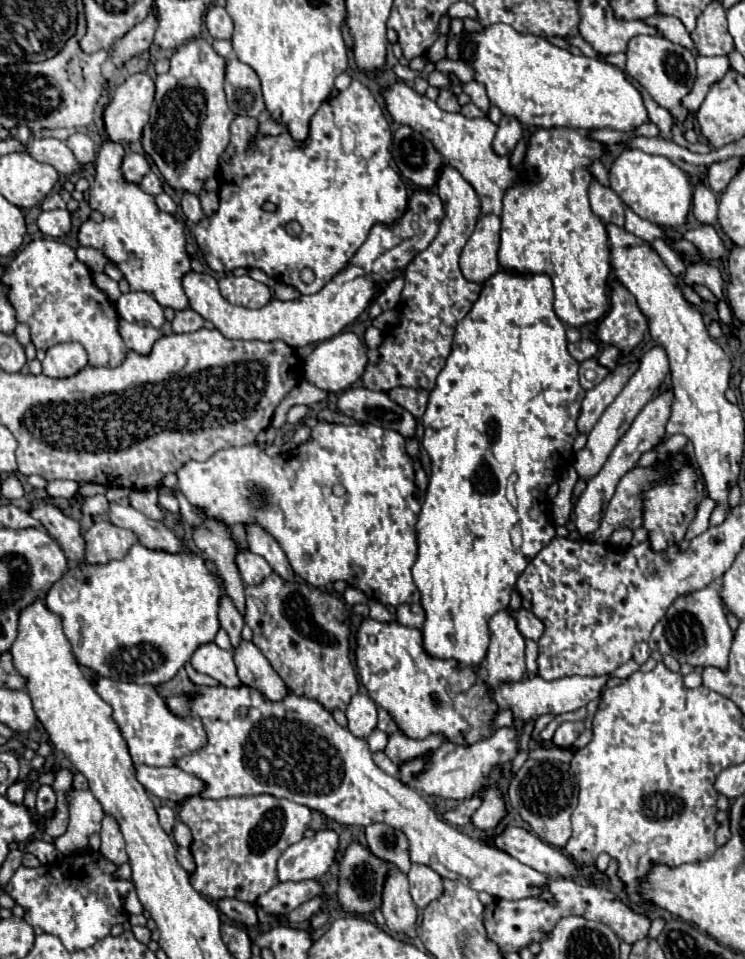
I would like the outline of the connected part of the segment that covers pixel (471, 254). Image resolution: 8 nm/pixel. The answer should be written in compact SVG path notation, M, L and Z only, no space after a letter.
M482 215L460 255L460 269L464 277L476 283L490 279L500 269L498 247L500 247L500 217Z

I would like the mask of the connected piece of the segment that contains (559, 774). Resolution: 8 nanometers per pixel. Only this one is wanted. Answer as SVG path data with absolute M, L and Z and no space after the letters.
M528 759L516 773L514 781L510 783L508 797L510 797L512 807L532 827L536 837L540 837L548 845L554 845L560 849L566 847L566 843L572 835L570 815L578 803L578 783L576 783L576 777L572 775L568 763Z

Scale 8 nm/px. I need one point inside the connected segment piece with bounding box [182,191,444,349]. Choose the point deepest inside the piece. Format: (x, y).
(313, 318)

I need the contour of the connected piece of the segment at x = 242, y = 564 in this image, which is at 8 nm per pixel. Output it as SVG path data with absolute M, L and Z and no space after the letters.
M244 549L236 557L236 565L246 585L260 585L268 575L272 575L272 567L266 563L264 557Z

